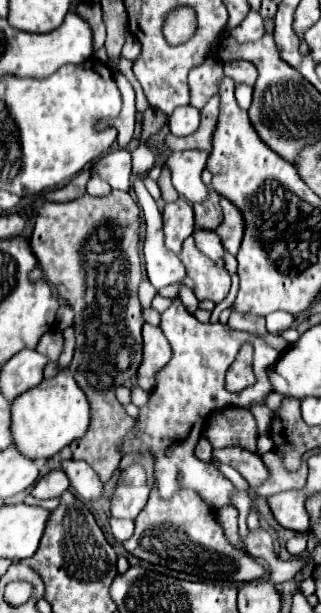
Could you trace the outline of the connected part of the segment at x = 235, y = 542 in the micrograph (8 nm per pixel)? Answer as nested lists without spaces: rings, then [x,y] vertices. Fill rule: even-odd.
[[[224,506],[216,512],[216,520],[220,520],[220,526],[224,528],[224,534],[228,536],[228,544],[242,548],[242,552],[246,552],[244,544],[238,538],[238,510],[234,506]]]

